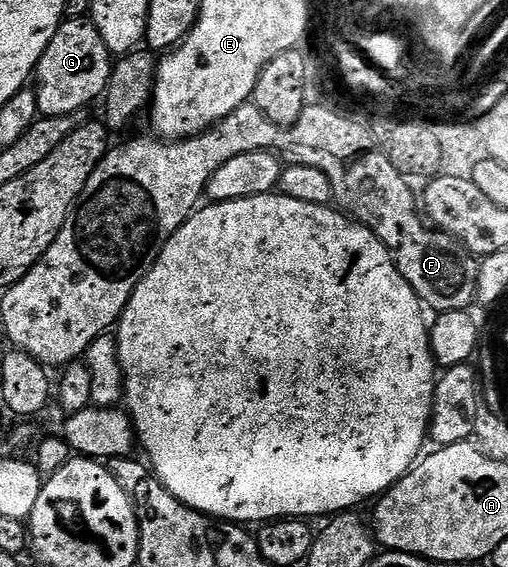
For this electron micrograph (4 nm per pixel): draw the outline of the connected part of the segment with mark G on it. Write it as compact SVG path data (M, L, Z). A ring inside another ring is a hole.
M66 17L51 44L47 44L47 52L43 52L35 71L38 111L46 118L84 111L84 106L104 95L113 63L114 59L107 44L103 44L103 36L99 36L96 24L88 17Z

